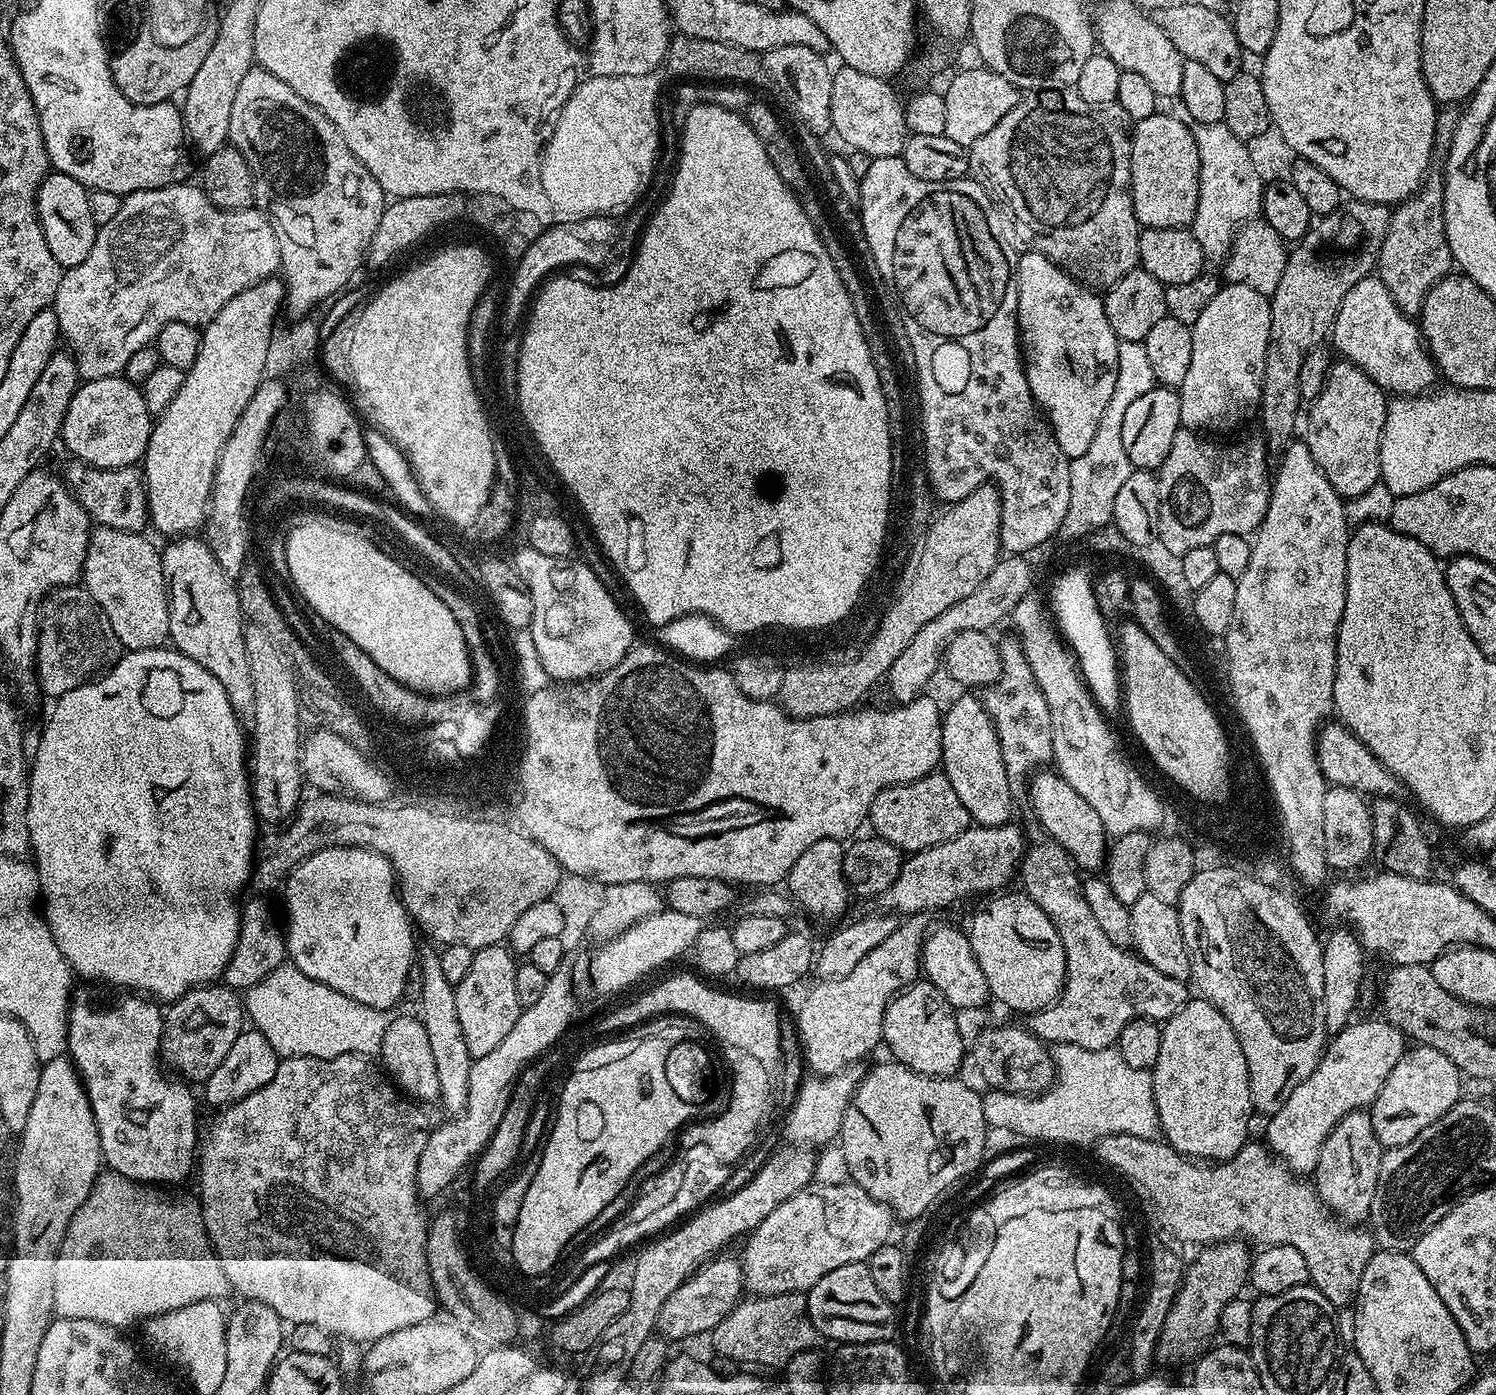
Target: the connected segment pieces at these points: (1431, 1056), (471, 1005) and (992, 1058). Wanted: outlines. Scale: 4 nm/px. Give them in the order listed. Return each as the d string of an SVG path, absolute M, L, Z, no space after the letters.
M1412 1046L1405 1051L1402 1058L1398 1058L1398 1066L1390 1070L1382 1090L1376 1096L1376 1101L1370 1105L1374 1134L1378 1142L1385 1149L1402 1146L1410 1142L1426 1130L1442 1114L1446 1114L1456 1103L1462 1099L1460 1092L1462 1073L1459 1068L1442 1054L1442 1050Z
M504 944L477 948L472 953L470 970L462 982L455 985L458 1002L458 1023L462 1026L462 1038L466 1038L466 1050L475 1058L490 1054L518 1022L522 1011L518 1002L518 990L514 987L517 957Z
M1000 1024L997 1026L997 1028L986 1029L985 1032L982 1033L981 1036L977 1038L976 1045L974 1045L973 1048L971 1045L970 1048L971 1059L972 1056L974 1059L976 1059L976 1068L978 1071L980 1071L981 1078L984 1079L986 1083L988 1083L987 1087L989 1089L996 1089L998 1091L1011 1092L1011 1093L1037 1094L1045 1091L1045 1089L1048 1088L1048 1086L1053 1083L1053 1080L1056 1079L1056 1067L1053 1064L1053 1053L1049 1051L1049 1049L1046 1047L1045 1041L1039 1040L1035 1032L1029 1030L1027 1027L1024 1028L1015 1028L1015 1026L1012 1024Z

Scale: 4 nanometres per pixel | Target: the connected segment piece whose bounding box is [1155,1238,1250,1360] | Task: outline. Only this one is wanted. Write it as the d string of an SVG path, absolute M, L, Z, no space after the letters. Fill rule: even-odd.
M1243 1239L1222 1240L1199 1249L1200 1252L1188 1264L1182 1283L1172 1300L1172 1308L1161 1330L1155 1355L1161 1360L1172 1360L1175 1356L1188 1356L1208 1335L1220 1327L1222 1306L1237 1299L1249 1283L1250 1251Z

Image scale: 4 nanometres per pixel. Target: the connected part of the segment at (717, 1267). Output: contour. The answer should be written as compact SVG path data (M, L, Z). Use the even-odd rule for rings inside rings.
M728 1254L717 1255L707 1264L700 1265L685 1284L678 1286L678 1290L674 1290L674 1294L670 1294L670 1298L666 1298L666 1306L662 1306L658 1321L659 1335L675 1342L675 1340L684 1340L687 1336L700 1336L703 1332L704 1335L711 1333L712 1329L718 1326L718 1322L722 1322L722 1318L726 1318L730 1314L730 1310L740 1303L744 1291L744 1270L741 1261L739 1259L731 1260Z

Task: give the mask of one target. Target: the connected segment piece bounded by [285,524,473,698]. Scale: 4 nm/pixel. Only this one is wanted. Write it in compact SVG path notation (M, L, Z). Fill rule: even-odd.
M300 524L292 533L288 532L286 536L287 575L292 575L292 584L300 591L301 598L329 624L329 629L346 634L346 638L350 638L350 642L354 642L354 646L362 646L362 650L366 650L366 654L370 654L370 658L374 658L374 662L378 662L378 666L382 666L382 670L386 670L386 674L390 674L390 678L402 682L414 692L427 694L432 698L463 693L473 683L472 653L469 652L468 639L465 638L463 630L458 626L454 614L450 614L450 610L446 610L443 602L424 585L424 581L402 567L397 560L393 560L387 552L382 551L379 544L373 542L369 537L368 540L356 532L335 528L332 524Z

